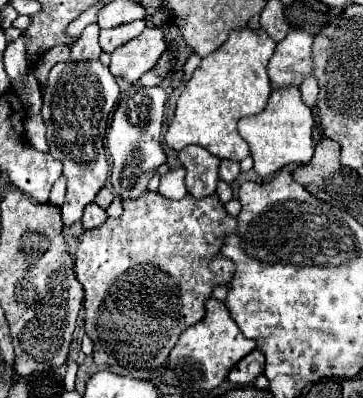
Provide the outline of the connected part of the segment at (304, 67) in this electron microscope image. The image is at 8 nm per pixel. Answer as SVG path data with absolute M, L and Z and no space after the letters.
M297 28L287 34L275 48L275 54L269 60L269 76L273 88L283 86L301 86L305 76L313 72L313 34L309 30Z

